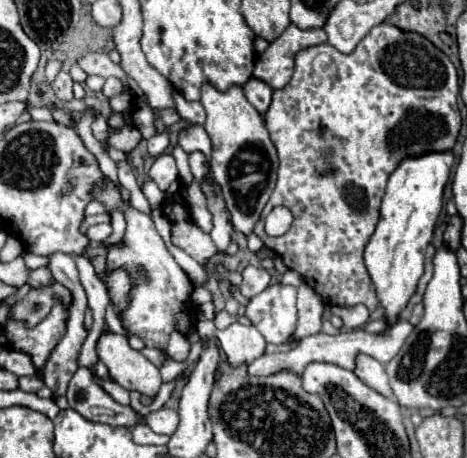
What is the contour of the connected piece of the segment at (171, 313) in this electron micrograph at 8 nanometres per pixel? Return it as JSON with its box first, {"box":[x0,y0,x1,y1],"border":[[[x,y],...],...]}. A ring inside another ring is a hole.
{"box":[94,180,192,348],"border":[[[106,180],[106,186],[94,192],[94,198],[100,200],[108,212],[114,208],[122,208],[126,214],[126,234],[124,234],[124,248],[110,248],[106,256],[106,266],[108,270],[114,268],[126,268],[134,280],[132,288],[132,298],[130,298],[130,308],[122,314],[122,324],[130,330],[130,334],[136,334],[144,340],[146,346],[152,348],[164,348],[168,344],[168,336],[172,330],[180,330],[182,334],[192,330],[192,312],[190,304],[186,304],[186,298],[192,292],[192,282],[188,274],[176,264],[172,254],[166,250],[160,234],[154,228],[154,222],[148,214],[142,214],[134,210],[132,206],[122,204],[120,194],[116,186]],[[136,266],[144,266],[146,278],[142,278],[136,272]]]}

